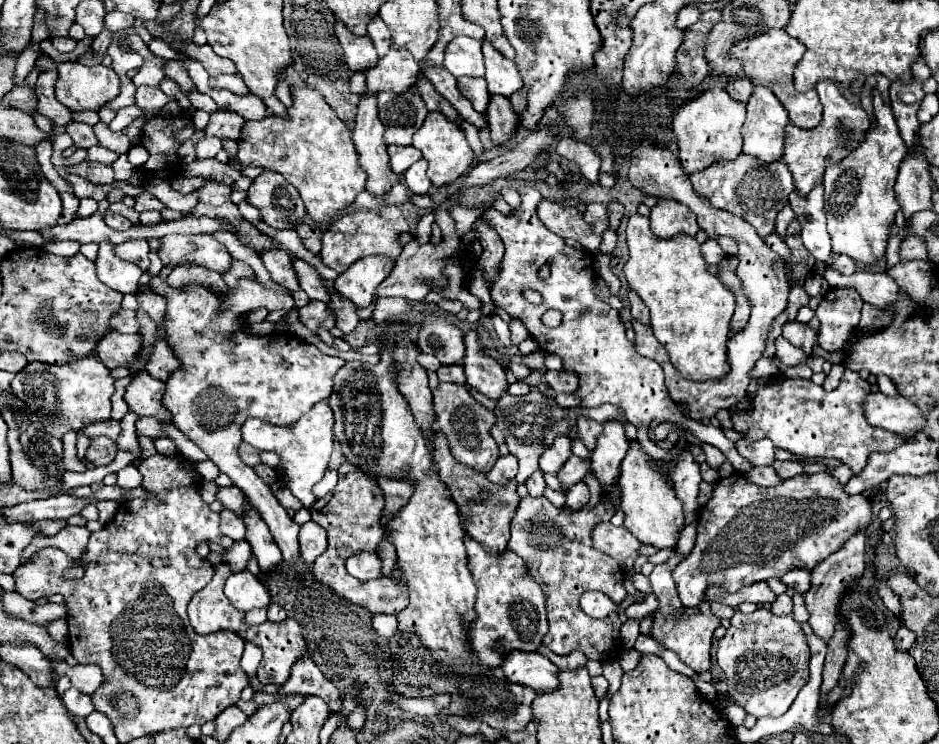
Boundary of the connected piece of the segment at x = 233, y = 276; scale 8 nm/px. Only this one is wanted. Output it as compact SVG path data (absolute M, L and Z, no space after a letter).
M234 260L232 266L230 266L230 270L226 270L226 274L222 274L222 278L224 278L224 282L226 282L228 286L234 286L238 278L244 278L244 276L250 278L252 274L254 274L254 272L252 272L252 268L250 268L248 264L244 264L244 262L240 262L240 260Z

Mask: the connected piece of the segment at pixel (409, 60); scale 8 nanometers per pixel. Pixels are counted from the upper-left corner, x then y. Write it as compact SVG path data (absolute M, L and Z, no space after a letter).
M392 48L386 56L378 60L378 64L366 74L366 84L370 92L406 92L420 74L420 64L412 58L408 50Z

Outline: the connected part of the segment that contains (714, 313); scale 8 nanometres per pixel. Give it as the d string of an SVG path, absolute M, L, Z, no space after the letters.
M632 214L628 218L626 240L630 258L624 266L626 280L634 292L644 300L650 310L650 324L652 332L658 342L666 348L670 362L676 370L690 380L708 380L708 378L722 378L728 374L726 362L726 340L728 340L728 324L734 314L734 294L712 274L708 274L708 264L700 252L700 242L696 238L688 238L688 234L680 234L678 238L660 240L650 230L650 220L640 214Z

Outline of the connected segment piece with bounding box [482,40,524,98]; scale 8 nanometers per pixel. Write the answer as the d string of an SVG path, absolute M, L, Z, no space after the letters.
M482 40L482 52L484 52L484 64L486 64L486 82L488 82L488 92L490 94L502 94L510 96L518 88L524 86L522 76L518 74L516 62L494 50L490 42Z

